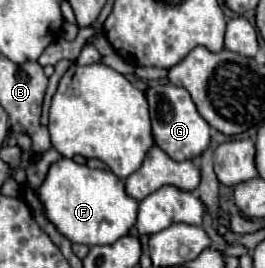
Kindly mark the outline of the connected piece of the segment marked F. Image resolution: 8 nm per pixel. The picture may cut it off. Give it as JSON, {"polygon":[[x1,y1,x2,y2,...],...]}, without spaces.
{"polygon":[[60,159,50,165,46,179,34,193,42,203,46,219,70,243,82,243,88,247,110,245,128,235,136,223,138,201,126,195,124,181,112,171,90,169,86,165,78,165,72,159]]}

